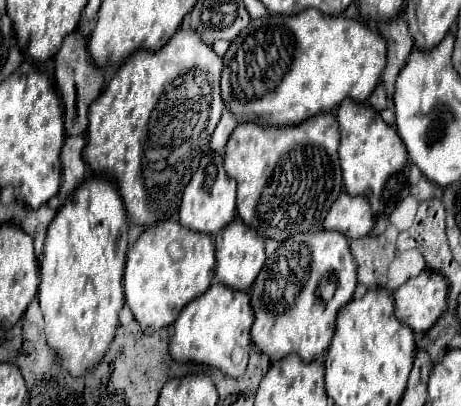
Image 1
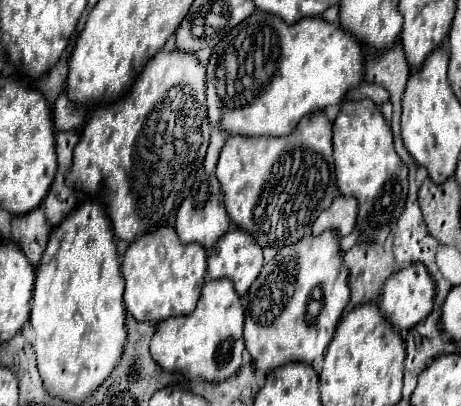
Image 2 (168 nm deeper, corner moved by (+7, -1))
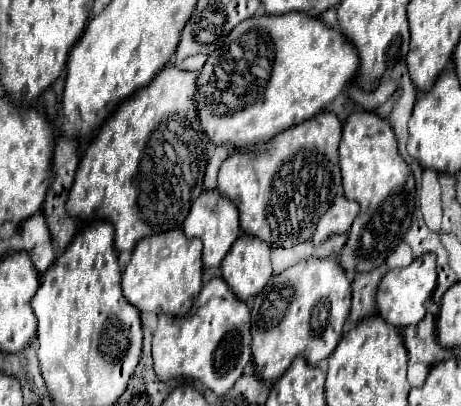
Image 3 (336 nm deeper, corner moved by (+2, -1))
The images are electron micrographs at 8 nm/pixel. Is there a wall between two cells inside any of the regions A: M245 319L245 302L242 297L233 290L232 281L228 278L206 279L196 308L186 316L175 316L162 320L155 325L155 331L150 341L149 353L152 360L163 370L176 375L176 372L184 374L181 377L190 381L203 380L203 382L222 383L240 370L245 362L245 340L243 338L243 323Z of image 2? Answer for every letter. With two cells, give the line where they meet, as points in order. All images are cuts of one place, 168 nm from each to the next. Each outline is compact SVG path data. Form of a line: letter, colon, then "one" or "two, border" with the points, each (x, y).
A: one

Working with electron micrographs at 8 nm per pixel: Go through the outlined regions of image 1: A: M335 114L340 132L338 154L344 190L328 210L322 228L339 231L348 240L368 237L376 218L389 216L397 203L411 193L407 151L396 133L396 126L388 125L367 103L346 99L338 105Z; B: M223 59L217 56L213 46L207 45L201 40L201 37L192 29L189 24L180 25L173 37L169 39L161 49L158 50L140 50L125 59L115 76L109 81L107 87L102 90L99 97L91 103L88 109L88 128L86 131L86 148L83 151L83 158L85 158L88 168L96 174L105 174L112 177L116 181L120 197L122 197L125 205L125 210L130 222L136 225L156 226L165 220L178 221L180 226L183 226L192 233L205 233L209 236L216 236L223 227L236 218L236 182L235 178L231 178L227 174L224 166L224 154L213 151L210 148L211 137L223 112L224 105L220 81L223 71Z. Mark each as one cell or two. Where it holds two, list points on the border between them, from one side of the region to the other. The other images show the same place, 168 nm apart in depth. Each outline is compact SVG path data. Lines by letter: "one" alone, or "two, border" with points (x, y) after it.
A: two, border (344, 190), (352, 195), (365, 195), (368, 197), (371, 202), (372, 212), (376, 217)
B: two, border (209, 148), (199, 158), (198, 166), (183, 189), (177, 211), (177, 220)

